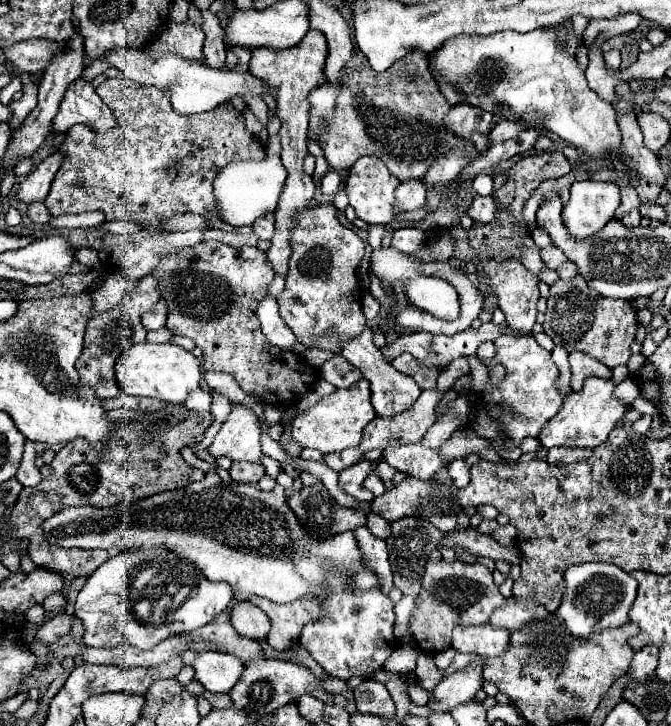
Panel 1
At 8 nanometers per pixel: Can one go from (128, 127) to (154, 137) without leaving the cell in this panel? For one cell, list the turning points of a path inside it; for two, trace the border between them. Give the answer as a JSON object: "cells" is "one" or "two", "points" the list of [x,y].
{"cells":"one","points":[[133,136],[154,135]]}

